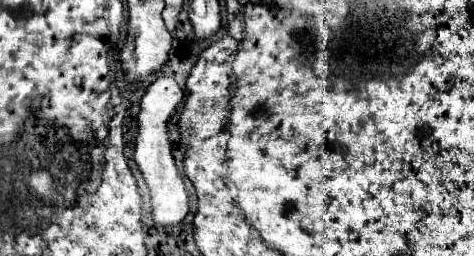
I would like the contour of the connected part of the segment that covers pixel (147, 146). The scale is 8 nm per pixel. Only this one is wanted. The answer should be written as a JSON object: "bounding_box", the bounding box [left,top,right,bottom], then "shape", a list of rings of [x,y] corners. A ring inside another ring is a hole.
{"bounding_box":[135,75,189,225],"shape":[[[159,75],[155,83],[149,85],[147,93],[141,99],[141,111],[137,117],[139,135],[135,143],[135,163],[149,187],[151,193],[151,215],[159,225],[177,225],[189,213],[189,197],[183,179],[177,173],[175,159],[171,155],[171,143],[167,137],[167,119],[175,113],[179,101],[183,99],[183,89],[175,83],[175,79],[167,75]],[[187,197],[187,205],[185,205]]]}

